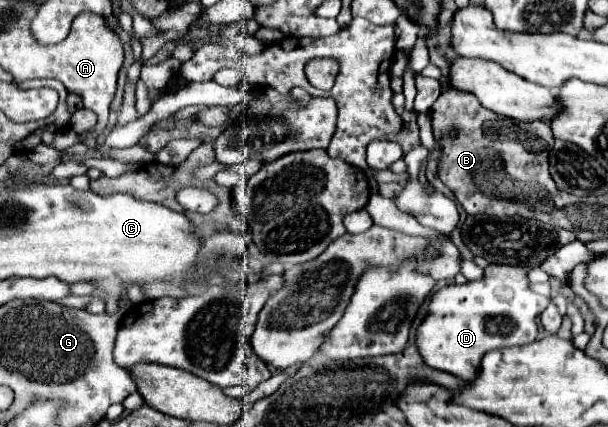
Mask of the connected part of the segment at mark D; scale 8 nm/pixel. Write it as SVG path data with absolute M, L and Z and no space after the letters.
M488 265L484 269L484 277L478 281L466 281L462 285L450 283L438 289L430 299L428 315L422 319L420 327L416 329L416 347L424 363L432 369L452 373L458 379L466 381L476 375L480 359L486 351L532 343L538 335L538 315L542 307L548 307L548 299L540 299L534 291L530 291L528 271L530 271L528 267Z

